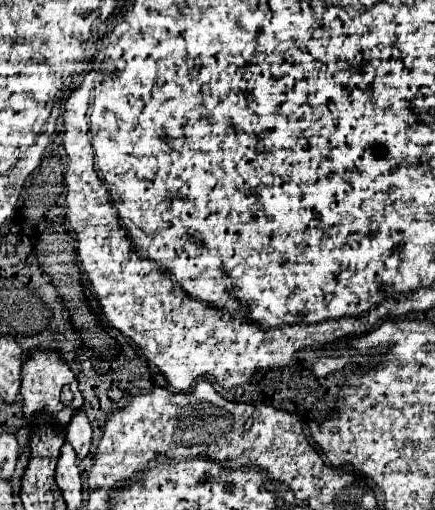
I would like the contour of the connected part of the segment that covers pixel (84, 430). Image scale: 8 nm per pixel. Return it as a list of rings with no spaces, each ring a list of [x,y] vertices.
[[[84,410],[76,412],[68,430],[66,430],[66,440],[70,440],[72,448],[76,450],[76,456],[78,460],[86,458],[88,452],[90,452],[90,440],[92,440],[92,428],[90,428],[90,422],[84,414]]]

